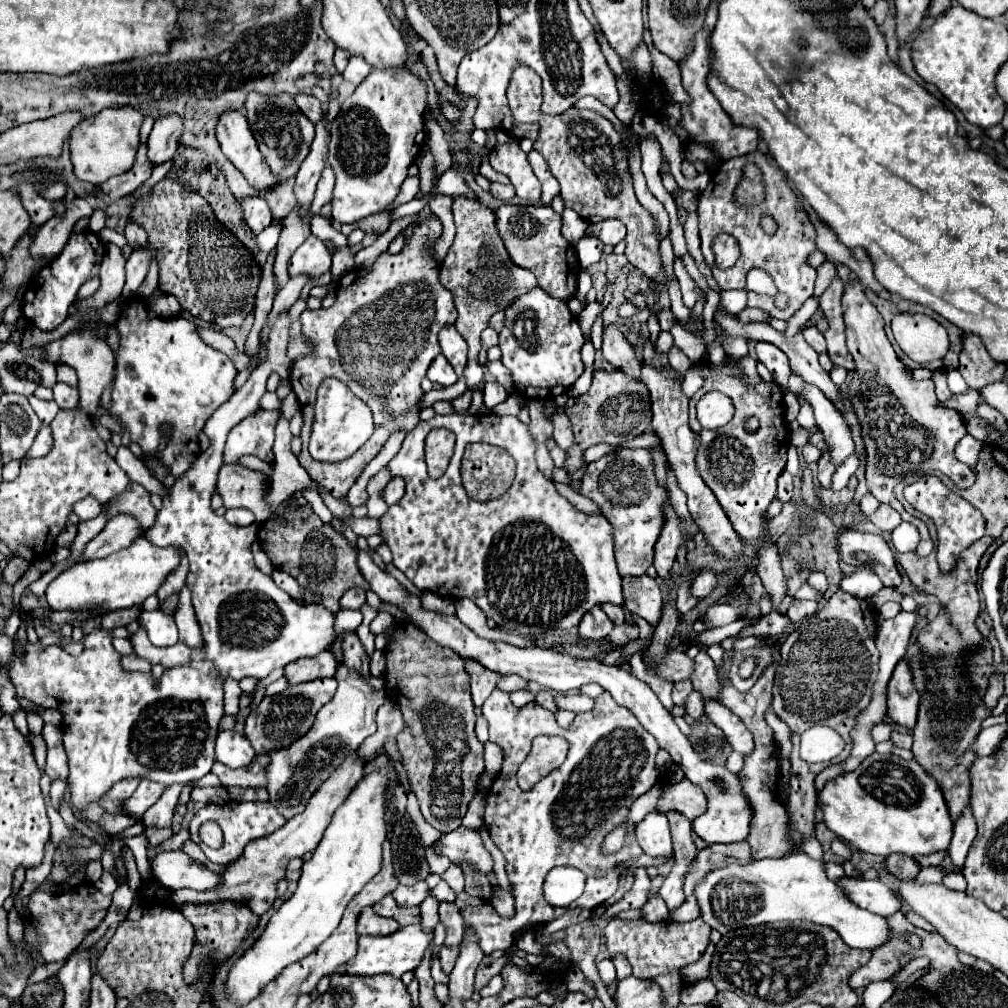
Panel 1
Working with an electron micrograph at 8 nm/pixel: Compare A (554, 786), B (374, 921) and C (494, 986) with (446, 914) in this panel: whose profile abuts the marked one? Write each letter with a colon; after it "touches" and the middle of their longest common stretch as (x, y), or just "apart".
A: touches (463, 919)
B: apart
C: apart

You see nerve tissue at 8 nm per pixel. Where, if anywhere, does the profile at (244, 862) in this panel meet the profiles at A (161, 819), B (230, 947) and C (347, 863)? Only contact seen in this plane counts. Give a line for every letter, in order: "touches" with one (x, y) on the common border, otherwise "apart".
A: apart
B: touches (204, 903)
C: touches (334, 813)

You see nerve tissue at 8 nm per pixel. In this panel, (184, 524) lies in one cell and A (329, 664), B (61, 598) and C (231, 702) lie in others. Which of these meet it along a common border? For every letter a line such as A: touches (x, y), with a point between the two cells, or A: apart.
A: touches (306, 657)
B: touches (158, 545)
C: touches (222, 688)

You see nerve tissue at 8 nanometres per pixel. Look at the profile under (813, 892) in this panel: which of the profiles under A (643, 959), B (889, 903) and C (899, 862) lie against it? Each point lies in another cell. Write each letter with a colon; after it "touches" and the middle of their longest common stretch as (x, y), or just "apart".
A: touches (705, 922)
B: touches (857, 904)
C: apart

